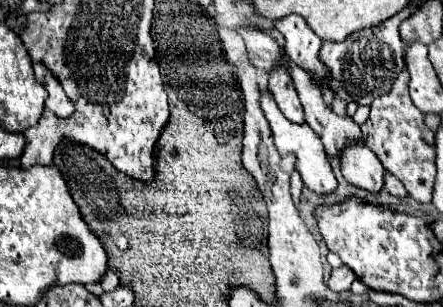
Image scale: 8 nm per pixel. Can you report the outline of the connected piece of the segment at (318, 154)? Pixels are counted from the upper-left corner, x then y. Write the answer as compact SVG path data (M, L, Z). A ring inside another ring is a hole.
M263 88L263 94L261 94L261 108L263 108L263 112L265 112L265 118L267 118L269 126L271 126L271 130L273 130L273 136L275 136L275 144L277 144L279 154L281 154L281 156L293 154L293 156L297 158L295 170L301 174L305 186L307 186L309 190L317 192L317 194L327 194L327 192L335 190L335 188L337 188L337 180L335 180L335 176L333 176L333 172L331 172L331 164L329 164L329 160L327 160L327 154L325 154L325 149L319 136L317 136L307 124L295 124L295 122L287 120L287 118L281 114L277 102L273 100L273 94L271 94L267 88Z

